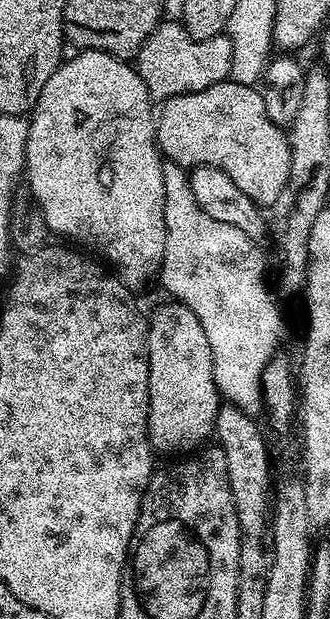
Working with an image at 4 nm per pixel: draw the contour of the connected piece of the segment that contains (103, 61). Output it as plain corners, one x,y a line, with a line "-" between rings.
82,49
74,54
78,55
72,56
71,59
69,56
69,58
67,58
65,61
59,63
58,68
56,69
56,73
52,73
52,77
48,77
48,81
44,81
44,89
40,93
40,97
36,101
36,105
34,106
33,111
29,112
28,122
30,128
28,129
28,137
26,138
26,169
24,172
24,179
25,182
30,182
30,191
32,194
34,194
35,199
33,199
33,202
36,204
36,207
36,202
38,202
38,207
40,210
42,210
42,219
44,222
46,222
47,229
50,231
55,231
55,233
58,235
63,235
63,237
66,238
63,240
73,241
75,244
83,243
83,245
78,244
83,248
91,247
91,249
86,249
89,249
91,252
93,252
95,256
101,257
103,260
105,260
105,262
109,264
109,266
116,272
118,278
121,279
122,282
130,288
131,292
138,293
138,290
140,290
141,287
149,281
149,279
153,280
155,276
157,276
158,272
162,270
162,262
164,261
164,233
166,232
166,230
164,229
164,177
162,176
162,165
164,159
158,150
158,141
156,138
156,107
150,98
150,94
148,93
148,89
144,85
144,81
141,79
141,77
138,76
137,70
135,70
135,68
131,66
131,64
127,62
127,60
118,59
116,58
116,56
109,55
108,53
104,53
103,51
88,51

